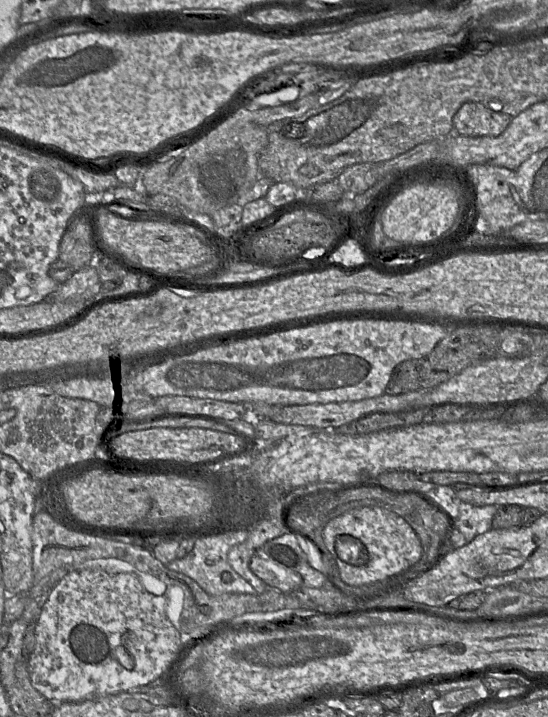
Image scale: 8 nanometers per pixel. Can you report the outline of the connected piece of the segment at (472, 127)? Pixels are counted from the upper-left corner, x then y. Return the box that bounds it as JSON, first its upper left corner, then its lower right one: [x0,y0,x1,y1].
[453,102,512,137]

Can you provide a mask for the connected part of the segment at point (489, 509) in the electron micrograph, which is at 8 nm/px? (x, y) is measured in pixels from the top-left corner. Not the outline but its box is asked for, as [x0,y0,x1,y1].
[450,502,498,548]

